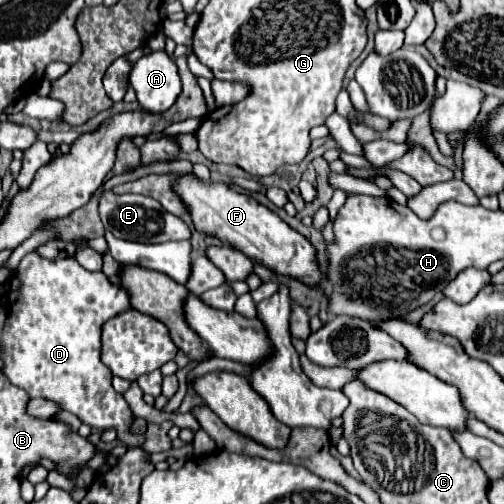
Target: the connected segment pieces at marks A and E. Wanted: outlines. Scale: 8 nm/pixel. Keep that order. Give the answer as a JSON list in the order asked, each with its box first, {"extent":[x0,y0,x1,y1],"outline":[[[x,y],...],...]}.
[{"extent":[130,52,182,112],"outline":[[[150,52],[132,64],[130,84],[148,112],[168,110],[182,92],[178,66],[166,52]]]},{"extent":[98,190,192,244],"outline":[[[108,190],[100,198],[98,214],[100,214],[104,228],[122,240],[160,244],[160,242],[170,242],[170,240],[190,240],[192,236],[190,226],[182,218],[168,214],[160,206],[160,202],[156,202],[154,198],[142,196],[142,194],[114,194]]]}]

